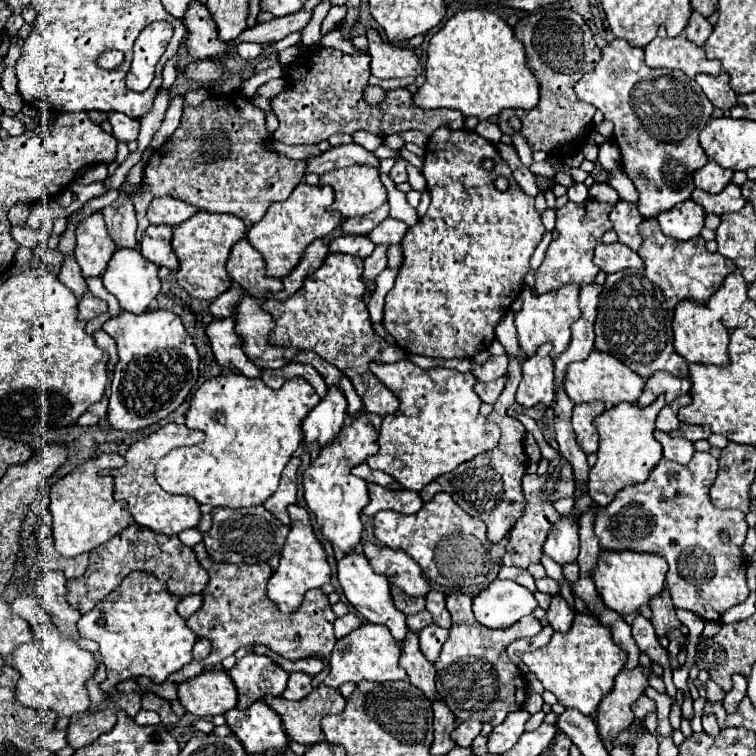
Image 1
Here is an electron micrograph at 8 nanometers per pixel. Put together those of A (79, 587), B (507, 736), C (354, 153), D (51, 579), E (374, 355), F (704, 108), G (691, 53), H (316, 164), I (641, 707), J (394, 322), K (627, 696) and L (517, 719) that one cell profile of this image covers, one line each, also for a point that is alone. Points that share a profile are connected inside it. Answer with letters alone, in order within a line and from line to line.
A
B L
C H
D
E
F
G
I
J
K

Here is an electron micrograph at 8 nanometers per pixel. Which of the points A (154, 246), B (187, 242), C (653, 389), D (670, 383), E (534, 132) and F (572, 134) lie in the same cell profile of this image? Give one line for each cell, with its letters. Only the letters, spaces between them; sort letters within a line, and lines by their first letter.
A
B
C D
E F

